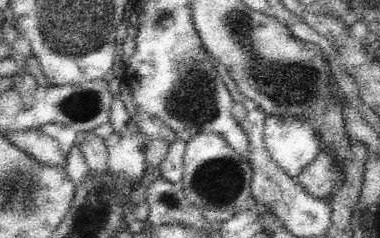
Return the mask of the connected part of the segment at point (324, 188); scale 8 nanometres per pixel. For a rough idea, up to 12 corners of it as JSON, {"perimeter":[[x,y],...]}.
{"perimeter":[[323,147],[296,179],[311,196],[328,199],[339,182]]}

